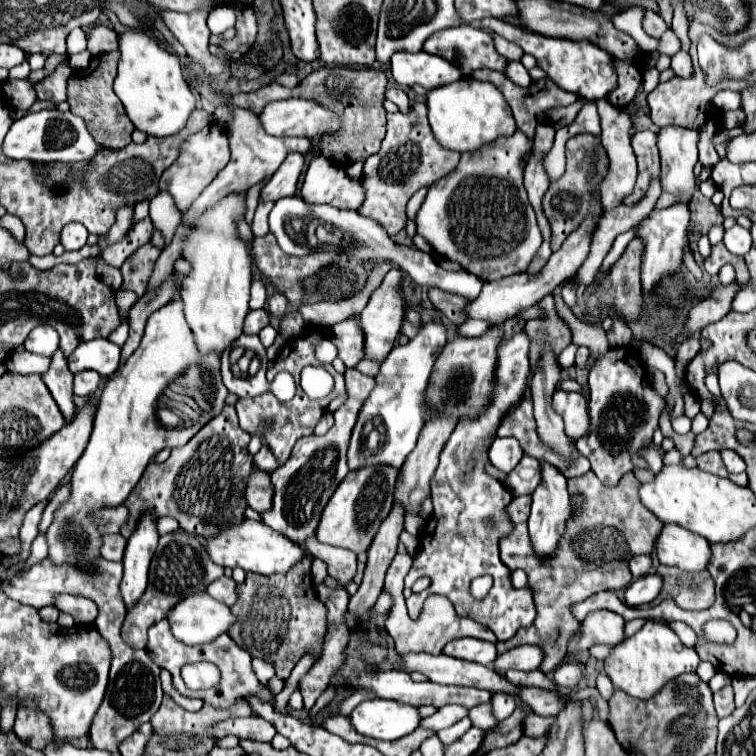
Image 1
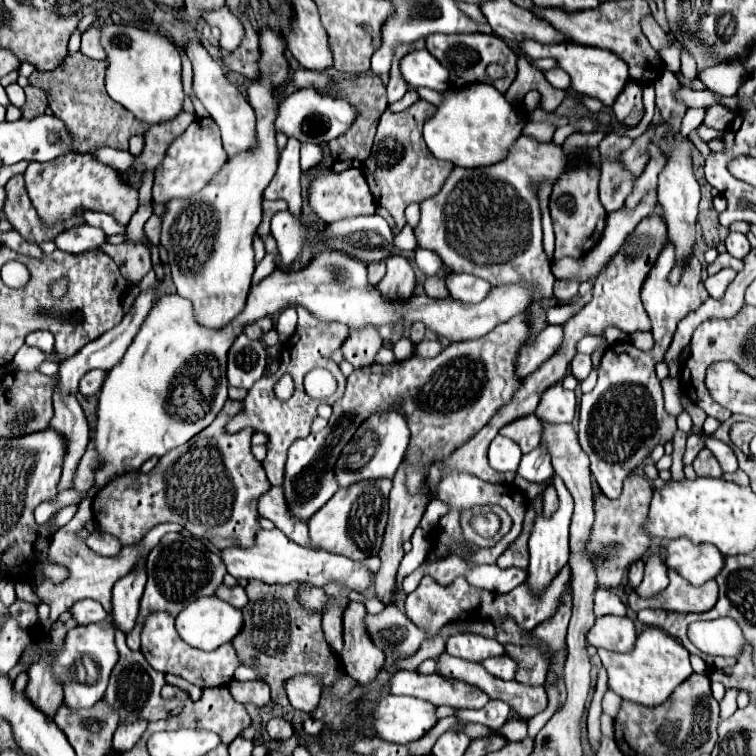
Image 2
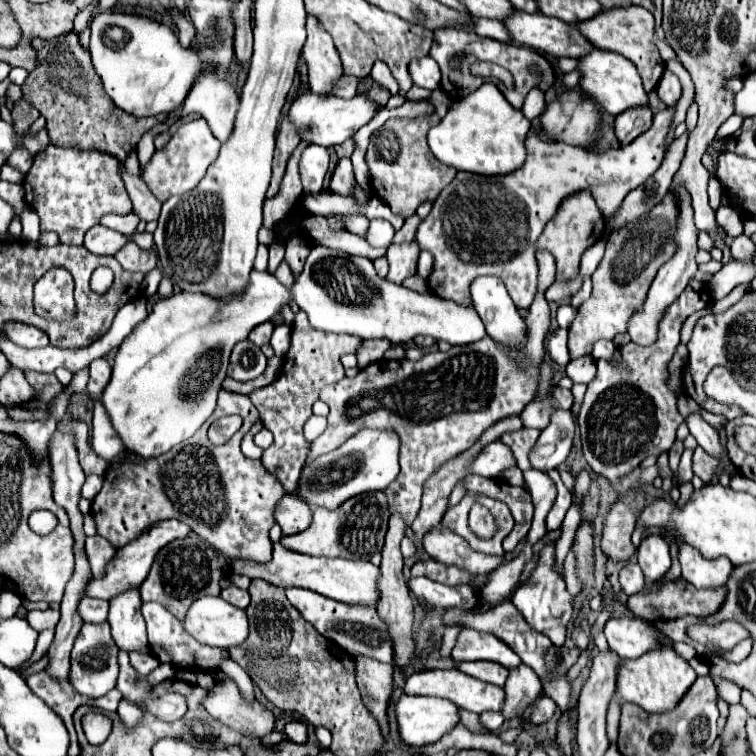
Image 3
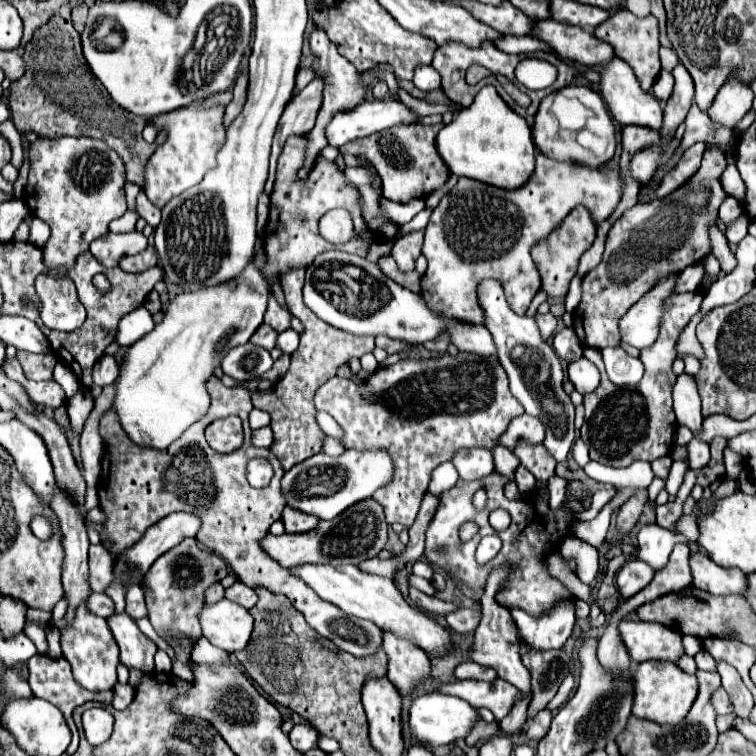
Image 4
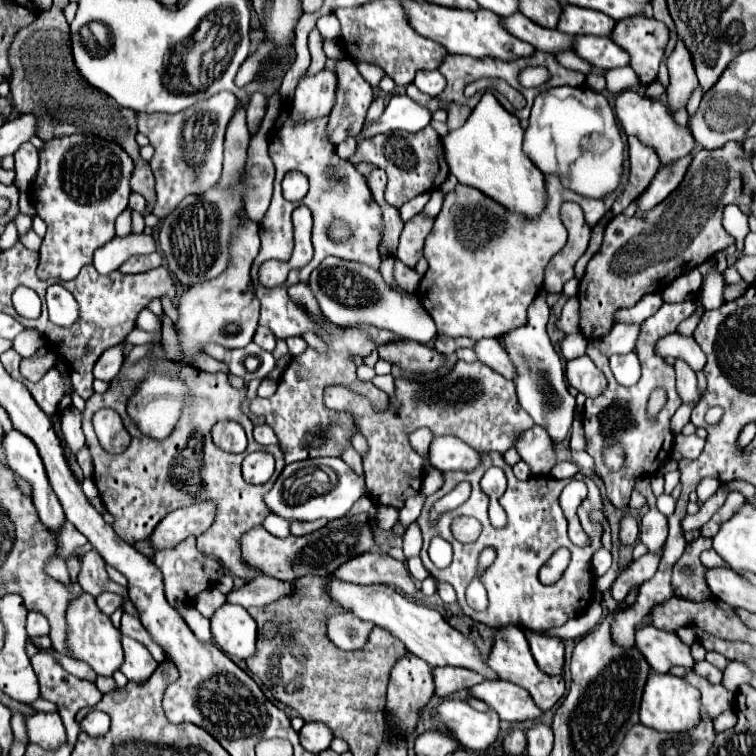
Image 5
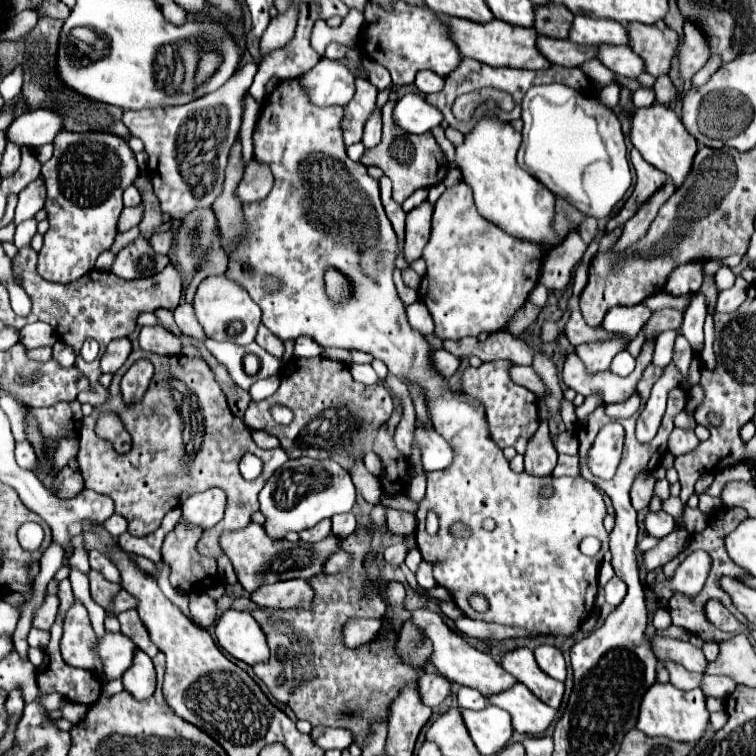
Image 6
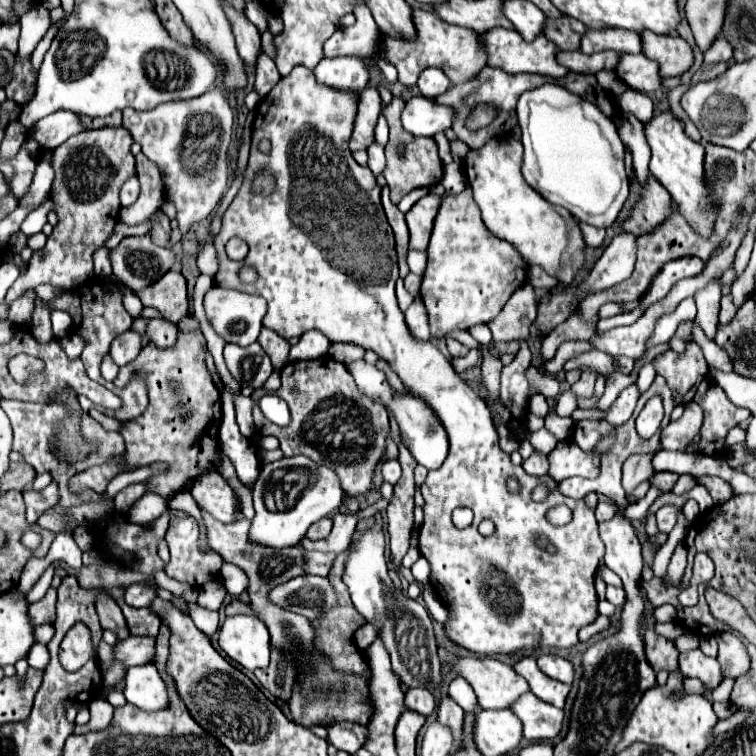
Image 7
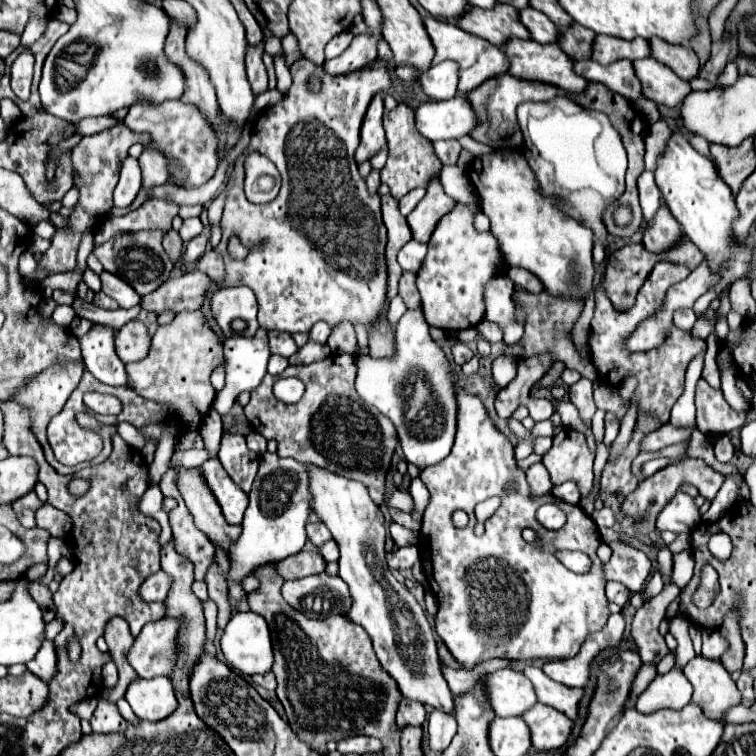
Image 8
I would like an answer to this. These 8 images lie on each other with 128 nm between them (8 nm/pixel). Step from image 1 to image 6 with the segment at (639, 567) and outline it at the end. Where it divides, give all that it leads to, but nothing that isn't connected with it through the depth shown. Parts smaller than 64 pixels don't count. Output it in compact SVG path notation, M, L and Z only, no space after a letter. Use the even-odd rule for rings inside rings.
M678 526L668 536L660 538L660 542L652 550L644 552L643 564L645 568L652 571L658 566L664 566L670 562L674 556L678 556L684 550L684 544L688 542L688 538L690 538L690 534L686 532L684 526ZM614 576L614 578L604 586L604 590L606 590L606 602L612 604L612 606L618 606L618 604L624 600L624 596L626 596L626 584L624 584L618 576Z

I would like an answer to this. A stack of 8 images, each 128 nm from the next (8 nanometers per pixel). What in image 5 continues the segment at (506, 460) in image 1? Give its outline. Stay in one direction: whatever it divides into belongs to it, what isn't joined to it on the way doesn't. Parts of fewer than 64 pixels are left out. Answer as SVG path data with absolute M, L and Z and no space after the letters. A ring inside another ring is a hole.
M452 436L434 438L430 444L430 466L450 472L450 470L462 470L470 472L480 466L480 452L464 444L462 440L456 440Z

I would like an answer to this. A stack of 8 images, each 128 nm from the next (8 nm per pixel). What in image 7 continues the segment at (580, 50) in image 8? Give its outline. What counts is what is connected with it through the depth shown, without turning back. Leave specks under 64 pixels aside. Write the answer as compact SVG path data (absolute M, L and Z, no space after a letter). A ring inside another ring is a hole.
M562 14L560 18L546 18L544 22L544 36L554 42L558 50L578 50L580 36L584 32L586 26L566 14Z

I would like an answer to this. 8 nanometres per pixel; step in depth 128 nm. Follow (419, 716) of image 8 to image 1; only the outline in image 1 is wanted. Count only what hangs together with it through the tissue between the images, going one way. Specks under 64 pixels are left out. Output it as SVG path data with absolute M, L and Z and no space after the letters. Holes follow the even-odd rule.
M524 644L524 646L516 646L504 654L500 654L494 660L494 668L498 670L536 670L544 660L544 652L540 652L538 646L534 644Z

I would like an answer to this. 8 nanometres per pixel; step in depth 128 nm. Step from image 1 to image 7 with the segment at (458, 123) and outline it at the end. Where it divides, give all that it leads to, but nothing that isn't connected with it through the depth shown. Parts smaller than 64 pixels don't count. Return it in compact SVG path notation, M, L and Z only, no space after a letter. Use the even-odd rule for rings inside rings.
M490 138L482 148L466 154L466 179L474 192L474 200L482 212L486 228L512 242L528 264L538 264L556 276L562 284L572 284L576 272L584 266L584 240L576 218L560 208L548 204L520 172L522 144L514 138Z

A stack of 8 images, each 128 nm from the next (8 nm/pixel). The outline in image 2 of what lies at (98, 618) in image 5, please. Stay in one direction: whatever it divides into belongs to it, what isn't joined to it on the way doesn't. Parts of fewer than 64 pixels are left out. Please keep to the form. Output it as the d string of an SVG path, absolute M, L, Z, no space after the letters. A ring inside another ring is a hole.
M102 620L96 624L76 626L72 628L60 650L54 652L52 658L52 674L62 680L64 686L64 704L72 710L92 708L102 696L108 686L108 676L118 660L118 652L114 646L114 628L110 622Z

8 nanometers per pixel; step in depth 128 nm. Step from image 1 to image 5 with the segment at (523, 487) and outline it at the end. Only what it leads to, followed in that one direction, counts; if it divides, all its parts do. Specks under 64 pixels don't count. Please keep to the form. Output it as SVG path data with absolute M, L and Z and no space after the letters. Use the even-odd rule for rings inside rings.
M538 296L528 308L528 322L520 328L506 332L500 340L504 342L504 348L516 368L514 386L516 386L518 404L532 416L532 420L538 426L546 428L546 432L550 434L554 444L560 444L566 440L570 426L574 422L576 402L574 402L574 396L568 392L560 356L554 350L554 346L550 344L550 338L546 334L548 316L550 316L550 308L548 308L546 300Z

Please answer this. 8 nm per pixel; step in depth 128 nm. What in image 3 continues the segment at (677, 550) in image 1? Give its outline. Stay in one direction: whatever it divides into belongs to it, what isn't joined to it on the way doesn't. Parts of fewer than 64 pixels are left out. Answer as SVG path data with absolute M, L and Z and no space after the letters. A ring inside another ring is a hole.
M680 544L678 562L682 566L682 576L696 588L724 586L734 568L728 558L720 556L720 558L708 560L688 544Z

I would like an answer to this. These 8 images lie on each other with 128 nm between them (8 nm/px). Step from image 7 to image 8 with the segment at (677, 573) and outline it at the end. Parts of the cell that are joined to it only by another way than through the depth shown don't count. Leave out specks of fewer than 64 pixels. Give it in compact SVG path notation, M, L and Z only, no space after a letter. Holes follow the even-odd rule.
M670 578L664 590L654 596L650 602L646 602L634 616L632 622L632 636L638 646L638 654L644 664L658 664L666 654L670 654L670 648L664 642L664 636L658 632L658 624L664 620L666 608L672 600L676 600L680 594L680 586L674 584Z

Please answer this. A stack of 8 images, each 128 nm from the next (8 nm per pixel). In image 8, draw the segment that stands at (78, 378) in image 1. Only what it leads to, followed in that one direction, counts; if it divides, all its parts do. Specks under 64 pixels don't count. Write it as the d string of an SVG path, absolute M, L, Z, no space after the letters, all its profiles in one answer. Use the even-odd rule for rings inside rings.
M132 320L116 332L116 354L124 364L142 360L148 354L148 344L148 328L140 320Z

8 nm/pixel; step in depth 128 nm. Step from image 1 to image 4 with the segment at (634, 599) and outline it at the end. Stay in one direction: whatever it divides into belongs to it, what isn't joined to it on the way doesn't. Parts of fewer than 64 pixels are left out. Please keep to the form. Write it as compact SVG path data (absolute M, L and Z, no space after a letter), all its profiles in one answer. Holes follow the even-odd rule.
M658 524L642 526L638 532L638 560L646 562L652 570L662 570L676 542L687 542L687 539Z

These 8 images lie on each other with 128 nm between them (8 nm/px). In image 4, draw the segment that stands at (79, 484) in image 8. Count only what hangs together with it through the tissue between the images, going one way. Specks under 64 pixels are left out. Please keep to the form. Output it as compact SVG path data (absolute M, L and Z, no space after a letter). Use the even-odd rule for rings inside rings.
M216 376L208 380L208 392L212 398L208 414L192 424L192 428L188 428L188 432L180 436L180 440L172 442L168 450L152 450L132 444L128 436L124 436L120 424L116 424L116 414L112 410L108 410L100 418L100 434L104 438L106 452L102 460L98 498L100 508L106 514L102 530L106 532L108 542L104 544L112 550L110 554L116 556L124 548L132 546L136 540L140 540L148 526L156 524L164 516L172 512L190 512L202 522L198 530L198 542L222 556L232 566L240 582L244 582L246 586L264 586L272 592L284 594L294 608L304 614L306 622L312 624L312 628L320 636L332 640L340 650L350 652L358 658L376 654L382 646L382 630L374 622L346 616L336 604L324 602L312 588L308 588L302 580L290 576L288 568L282 568L262 550L260 540L268 534L268 528L276 520L280 520L286 506L280 484L284 470L268 448L254 448L250 444L248 414L254 408L250 402L250 392L242 386L228 388ZM230 414L238 414L241 419L244 442L238 450L220 454L206 444L204 428L212 420ZM252 458L266 458L274 468L274 476L266 488L252 488L246 480L246 466Z

